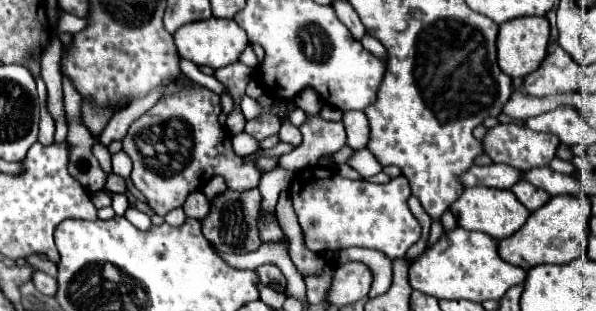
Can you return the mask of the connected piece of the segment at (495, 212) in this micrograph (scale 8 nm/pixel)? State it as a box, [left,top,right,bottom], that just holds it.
[450,187,528,239]

